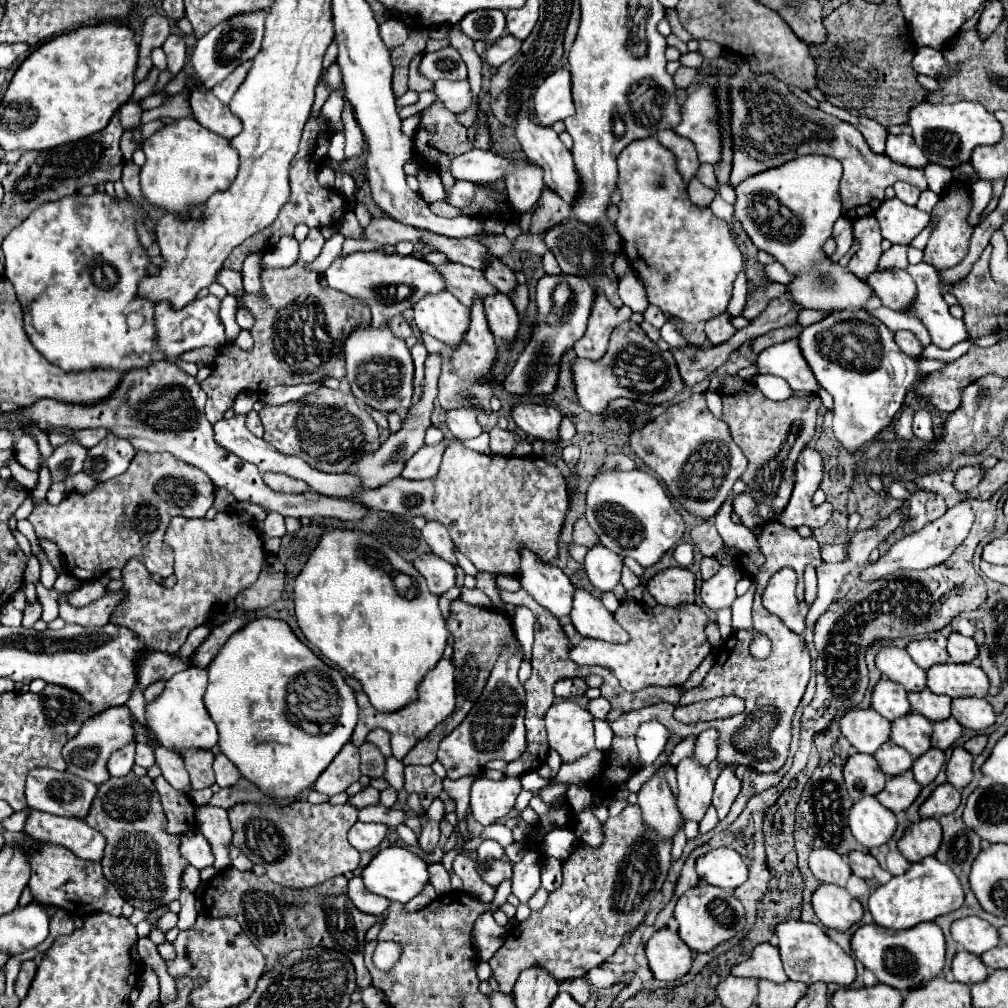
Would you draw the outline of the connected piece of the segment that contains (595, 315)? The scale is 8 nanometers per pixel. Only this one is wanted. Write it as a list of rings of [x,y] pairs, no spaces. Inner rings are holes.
[[[597,292],[587,330],[583,338],[579,338],[573,346],[575,354],[581,358],[599,360],[607,350],[607,342],[609,342],[613,328],[629,320],[631,314],[633,314],[631,308],[613,308],[609,300],[603,296],[603,292]]]

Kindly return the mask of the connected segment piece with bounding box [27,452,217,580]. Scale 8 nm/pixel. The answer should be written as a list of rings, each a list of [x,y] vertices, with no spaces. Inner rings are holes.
[[[137,452],[131,460],[125,474],[99,482],[91,492],[69,492],[61,504],[51,506],[47,502],[33,508],[29,514],[29,522],[35,528],[35,534],[39,540],[55,542],[65,558],[67,570],[77,580],[99,580],[99,576],[107,574],[113,568],[123,568],[129,558],[143,552],[143,548],[149,548],[149,554],[145,554],[145,566],[153,576],[169,578],[173,574],[173,554],[171,548],[163,542],[163,534],[167,530],[167,524],[173,516],[185,516],[185,518],[203,518],[207,510],[213,506],[215,498],[215,486],[211,484],[209,476],[181,460],[175,460],[175,456],[161,452],[161,454],[149,454],[149,452]]]

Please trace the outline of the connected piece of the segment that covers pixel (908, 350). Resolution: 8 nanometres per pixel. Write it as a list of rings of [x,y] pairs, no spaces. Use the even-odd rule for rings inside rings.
[[[899,330],[899,332],[895,332],[895,342],[899,344],[899,348],[905,352],[905,354],[909,354],[909,356],[921,356],[921,344],[919,344],[919,340],[915,338],[915,334],[913,332],[909,332],[909,330]]]

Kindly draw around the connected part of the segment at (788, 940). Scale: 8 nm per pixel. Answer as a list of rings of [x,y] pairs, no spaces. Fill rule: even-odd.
[[[785,920],[775,926],[777,948],[781,952],[781,960],[785,966],[785,974],[791,980],[799,980],[803,984],[813,982],[835,982],[841,986],[849,986],[855,980],[855,962],[849,954],[843,952],[839,944],[835,944],[817,924],[803,920]]]

